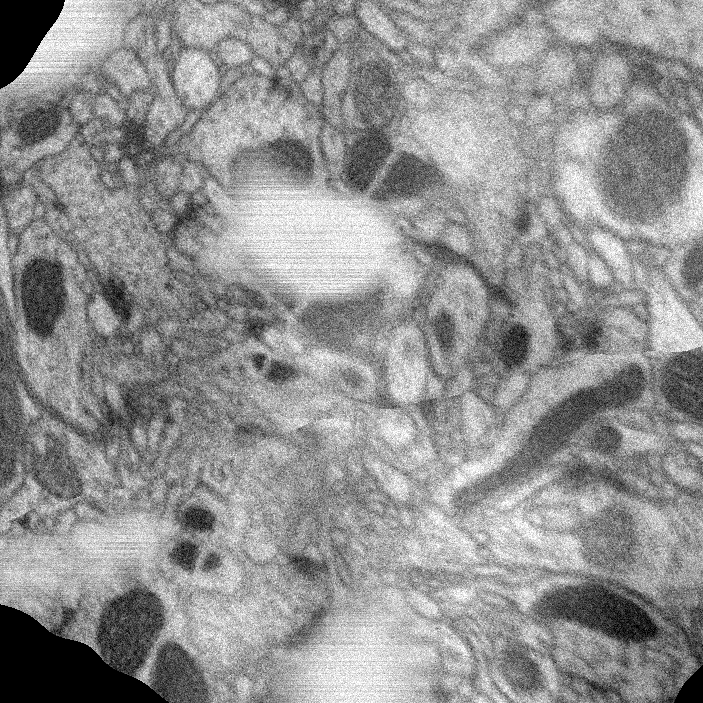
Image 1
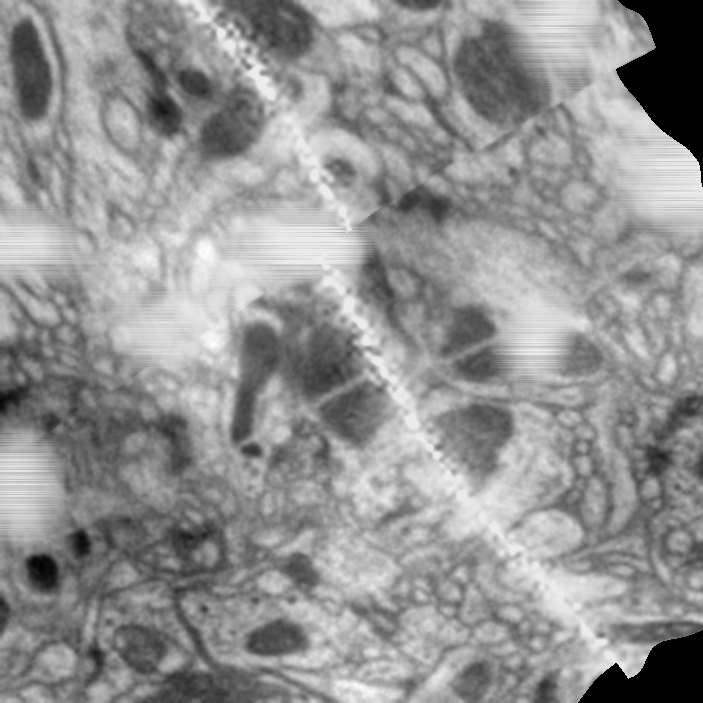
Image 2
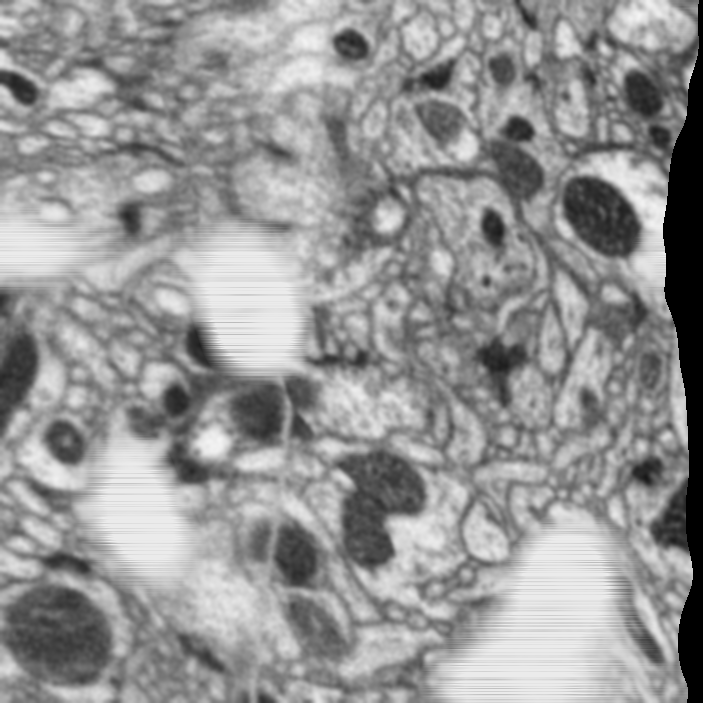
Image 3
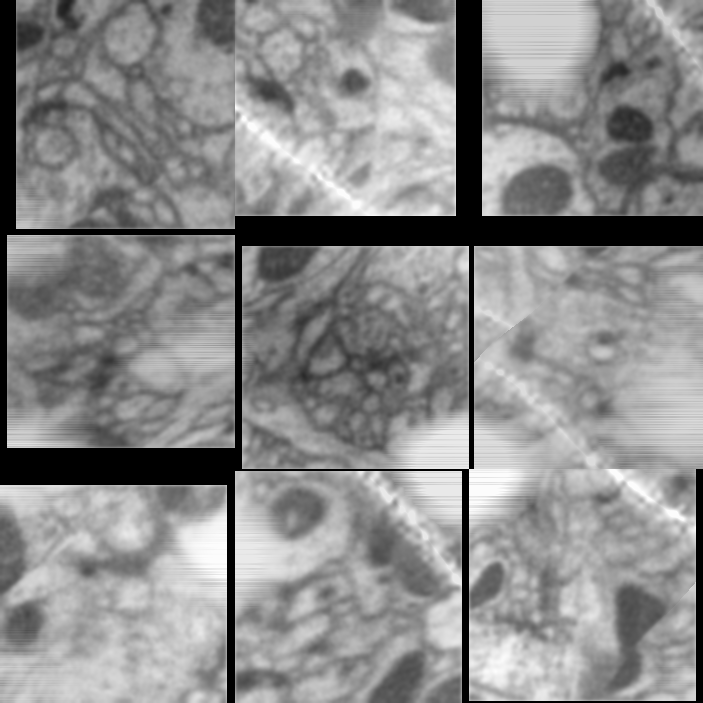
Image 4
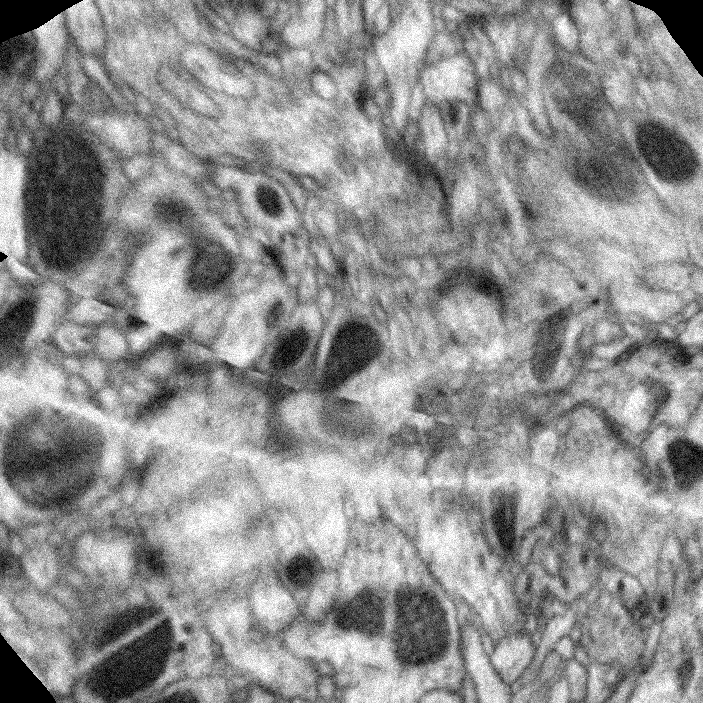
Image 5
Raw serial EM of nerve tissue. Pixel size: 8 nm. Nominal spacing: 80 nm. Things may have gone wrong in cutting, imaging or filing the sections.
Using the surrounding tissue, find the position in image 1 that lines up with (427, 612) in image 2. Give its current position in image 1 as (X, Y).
(92, 170)

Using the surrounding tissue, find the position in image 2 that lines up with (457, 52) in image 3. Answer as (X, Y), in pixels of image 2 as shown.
(84, 696)

